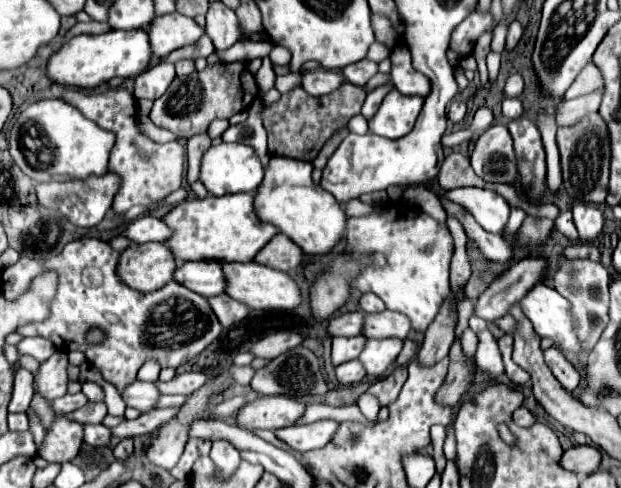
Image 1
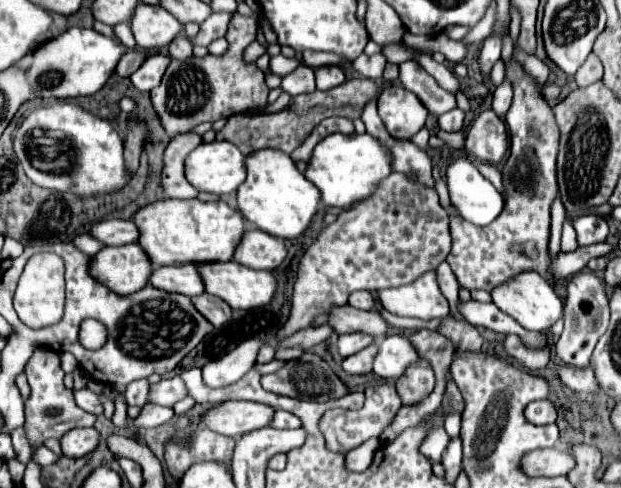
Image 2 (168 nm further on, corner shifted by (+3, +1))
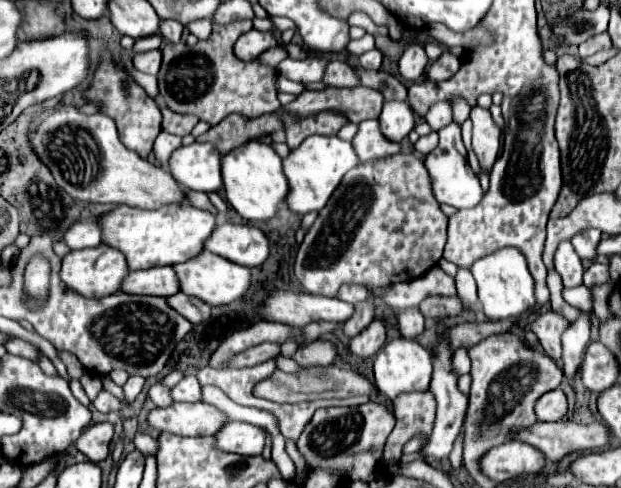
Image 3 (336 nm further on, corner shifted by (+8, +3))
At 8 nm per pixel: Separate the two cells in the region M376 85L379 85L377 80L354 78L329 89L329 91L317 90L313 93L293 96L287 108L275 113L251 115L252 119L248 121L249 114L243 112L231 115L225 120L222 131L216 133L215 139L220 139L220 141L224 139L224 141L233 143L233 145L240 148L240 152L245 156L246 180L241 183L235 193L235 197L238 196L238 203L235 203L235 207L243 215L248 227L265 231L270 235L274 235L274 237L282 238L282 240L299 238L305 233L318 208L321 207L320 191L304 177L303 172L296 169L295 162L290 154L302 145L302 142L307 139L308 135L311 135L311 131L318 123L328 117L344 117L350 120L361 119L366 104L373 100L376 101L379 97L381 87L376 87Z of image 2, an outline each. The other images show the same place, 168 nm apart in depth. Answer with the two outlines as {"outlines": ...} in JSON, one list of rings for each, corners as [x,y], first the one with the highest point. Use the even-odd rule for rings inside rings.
{"outlines":[[[[360,78],[350,79],[336,86],[329,91],[314,91],[313,93],[305,93],[293,96],[289,102],[289,106],[284,110],[275,113],[264,113],[260,115],[251,115],[252,119],[248,121],[248,113],[236,113],[225,120],[222,131],[216,133],[215,139],[220,141],[229,141],[236,147],[240,148],[240,152],[244,156],[251,155],[259,150],[279,150],[284,154],[292,154],[292,151],[302,145],[311,131],[322,120],[328,117],[344,117],[350,120],[361,119],[367,103],[377,100],[381,87],[377,80]]],[[[259,150],[245,156],[244,165],[246,180],[235,193],[235,197],[238,196],[235,207],[243,215],[246,225],[282,240],[303,235],[321,207],[320,191],[296,169],[290,154],[279,150]]]]}

